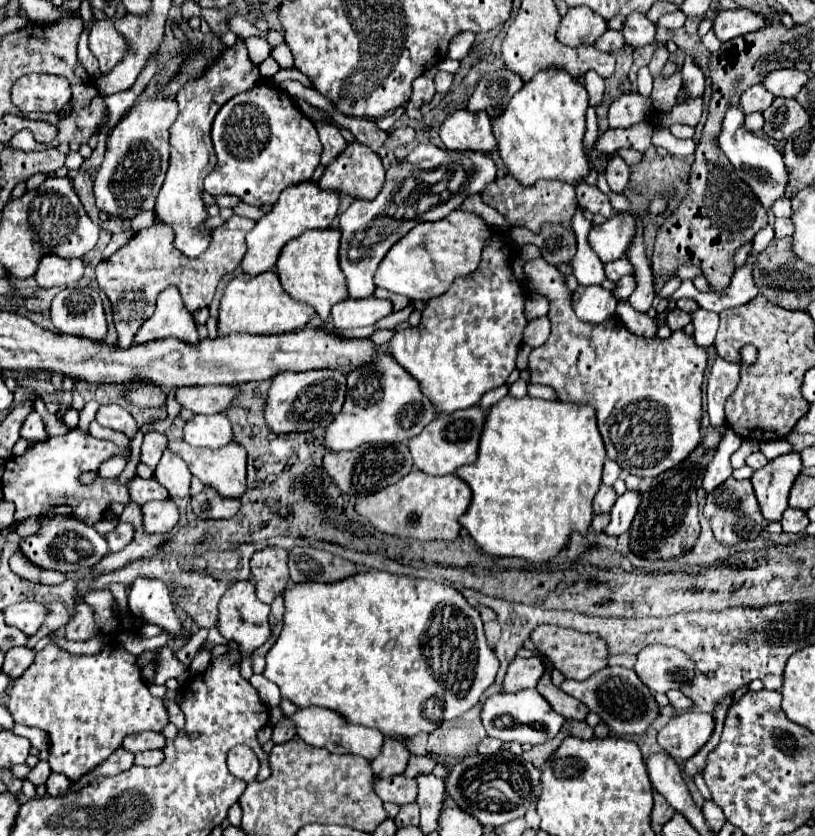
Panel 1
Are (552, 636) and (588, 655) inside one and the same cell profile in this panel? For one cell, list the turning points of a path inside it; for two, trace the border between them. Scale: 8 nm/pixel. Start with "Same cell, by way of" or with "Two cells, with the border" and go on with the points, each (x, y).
Same cell, by way of (570, 650)

